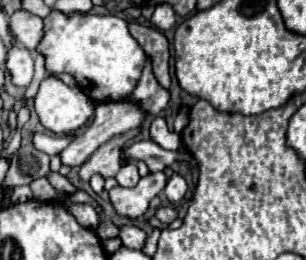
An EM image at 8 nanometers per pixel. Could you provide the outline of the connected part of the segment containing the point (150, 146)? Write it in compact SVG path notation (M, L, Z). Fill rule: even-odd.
M139 141L131 147L125 147L125 155L135 161L145 161L149 171L163 171L171 167L175 161L191 161L189 153L183 151L167 151L153 141Z

